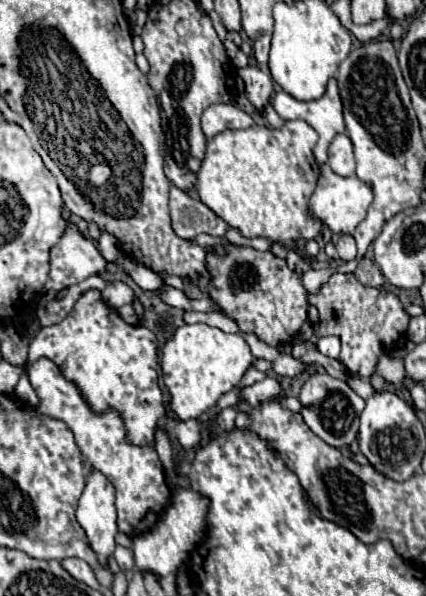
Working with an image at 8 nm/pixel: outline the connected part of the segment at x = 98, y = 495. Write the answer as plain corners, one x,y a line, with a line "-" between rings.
90,468
86,476
84,492
78,500
76,518
86,530
92,550
100,562
106,562
116,548
116,508
114,508
114,486
98,470

